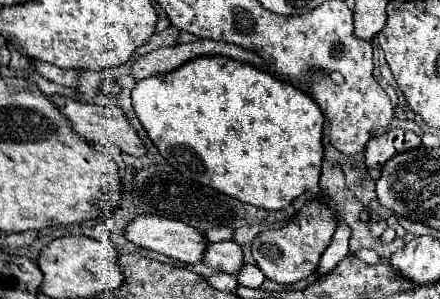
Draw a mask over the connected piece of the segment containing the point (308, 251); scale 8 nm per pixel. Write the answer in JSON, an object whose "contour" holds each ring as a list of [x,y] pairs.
{"contour":[[[313,199],[303,205],[303,209],[281,229],[263,231],[253,241],[253,259],[267,279],[275,283],[297,283],[307,279],[317,267],[323,251],[329,247],[333,233],[337,229],[337,215],[333,209]]]}

